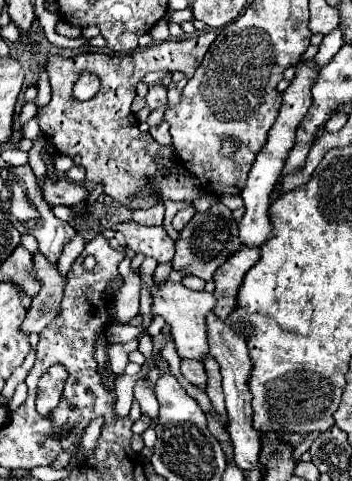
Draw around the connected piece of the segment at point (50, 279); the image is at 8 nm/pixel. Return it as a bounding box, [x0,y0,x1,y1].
[19,251,67,335]

